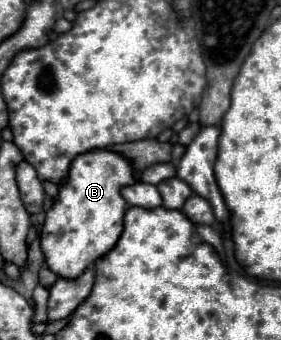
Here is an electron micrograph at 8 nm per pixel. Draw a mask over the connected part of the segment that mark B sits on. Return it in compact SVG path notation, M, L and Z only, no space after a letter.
M91 150L77 156L67 180L59 186L59 198L47 212L41 230L41 248L49 268L61 278L77 278L97 258L111 252L123 232L125 202L121 188L135 184L133 164L111 150Z

